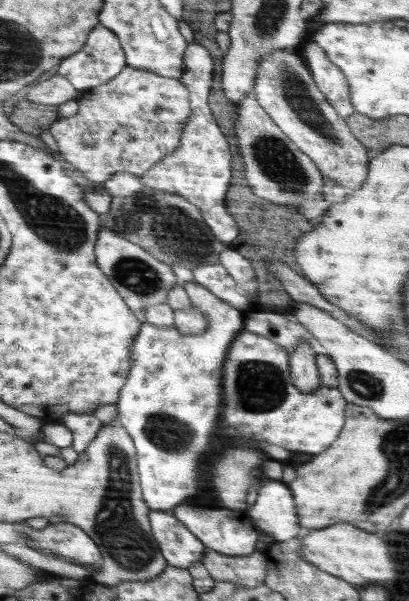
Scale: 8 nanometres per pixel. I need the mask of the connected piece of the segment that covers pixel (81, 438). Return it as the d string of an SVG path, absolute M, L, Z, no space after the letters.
M69 413L61 419L61 424L73 432L72 445L78 455L87 451L89 445L96 439L103 427L103 423L95 417L94 413L89 413L89 415Z

